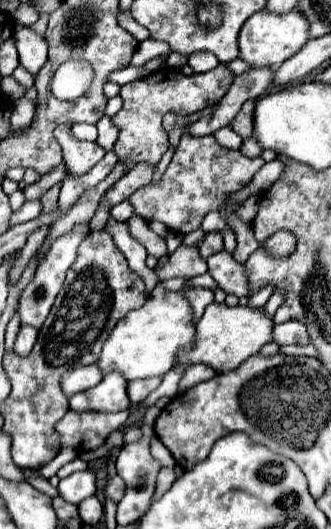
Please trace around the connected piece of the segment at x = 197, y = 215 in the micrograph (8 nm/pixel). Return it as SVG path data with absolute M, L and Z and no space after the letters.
M182 135L180 145L176 147L162 181L158 185L146 185L138 189L130 197L130 203L144 221L148 223L160 221L168 229L186 235L200 227L206 213L218 211L230 199L232 193L246 187L262 165L264 165L262 157L248 159L240 151L224 149L214 141L212 135L206 137Z

